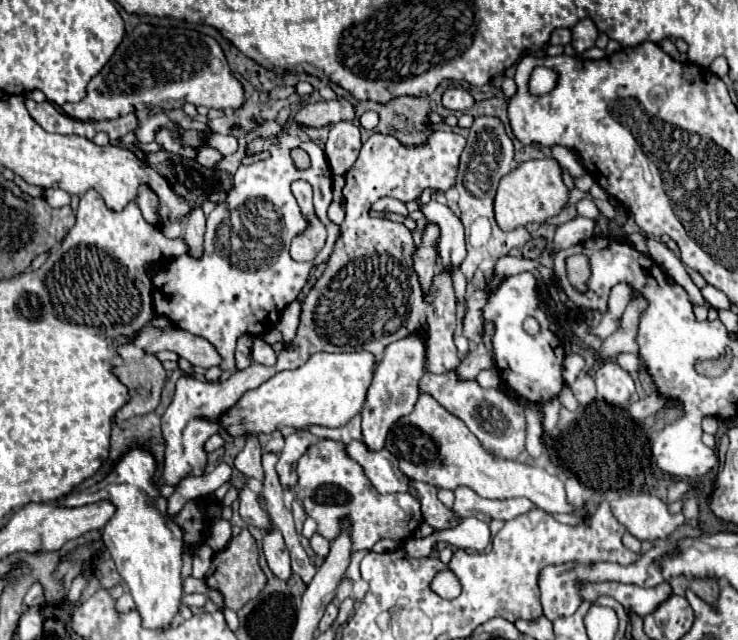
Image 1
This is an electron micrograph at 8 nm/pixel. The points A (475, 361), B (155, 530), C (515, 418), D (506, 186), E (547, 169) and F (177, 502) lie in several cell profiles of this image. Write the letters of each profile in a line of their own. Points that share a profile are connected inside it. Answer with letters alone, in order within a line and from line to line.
A
B
C
D E
F

